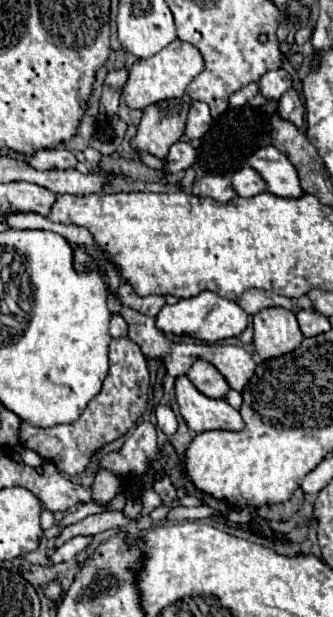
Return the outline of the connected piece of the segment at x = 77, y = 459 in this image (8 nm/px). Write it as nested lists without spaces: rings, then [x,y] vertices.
[[[127,336],[113,338],[109,346],[109,374],[101,392],[87,404],[83,414],[71,424],[57,424],[51,428],[37,428],[29,422],[21,422],[21,444],[43,456],[47,462],[53,462],[61,472],[77,476],[87,468],[89,458],[99,448],[115,438],[121,438],[137,422],[147,406],[147,390],[149,372],[143,352]]]

